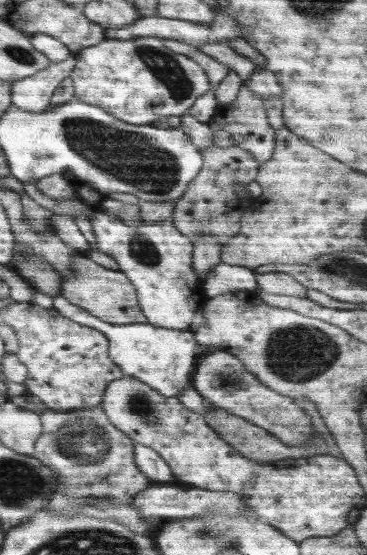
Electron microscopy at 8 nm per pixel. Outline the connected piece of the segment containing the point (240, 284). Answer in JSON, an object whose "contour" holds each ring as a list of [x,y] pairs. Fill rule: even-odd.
{"contour":[[[219,262],[207,275],[203,288],[209,298],[236,291],[252,293],[256,289],[256,275],[251,268]]]}

